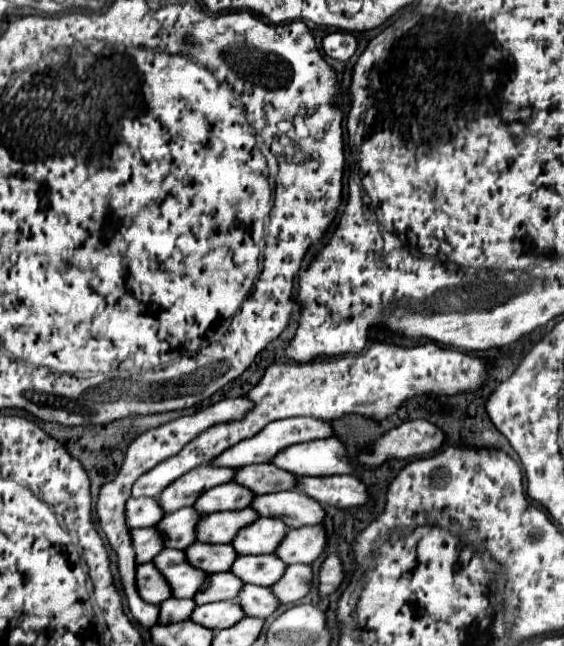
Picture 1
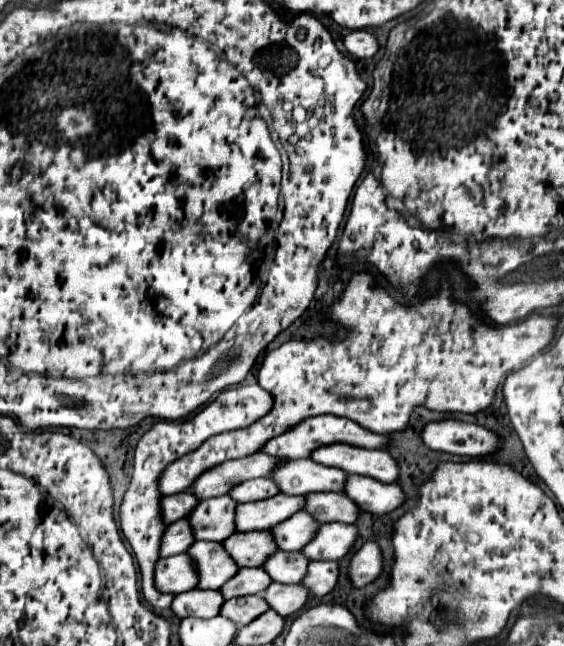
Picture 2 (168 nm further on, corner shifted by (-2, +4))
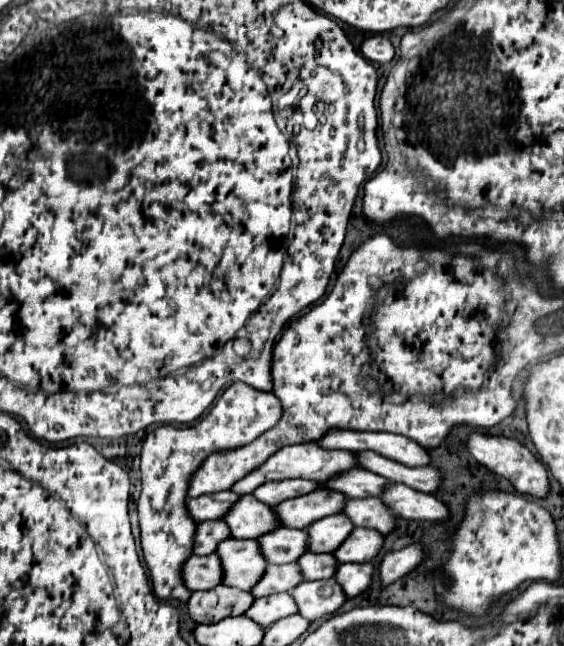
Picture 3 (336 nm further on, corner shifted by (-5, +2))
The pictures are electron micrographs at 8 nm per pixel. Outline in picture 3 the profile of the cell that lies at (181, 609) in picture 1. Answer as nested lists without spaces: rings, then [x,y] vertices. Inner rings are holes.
[[[216,585],[210,591],[194,591],[188,599],[188,613],[194,623],[218,623],[226,617],[242,615],[252,601],[246,591]]]

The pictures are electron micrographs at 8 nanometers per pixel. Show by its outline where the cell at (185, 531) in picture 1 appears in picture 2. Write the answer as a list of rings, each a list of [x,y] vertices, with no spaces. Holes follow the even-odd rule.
[[[229,495],[205,499],[197,505],[197,509],[187,517],[195,539],[207,541],[223,541],[235,533],[235,507],[237,501]]]

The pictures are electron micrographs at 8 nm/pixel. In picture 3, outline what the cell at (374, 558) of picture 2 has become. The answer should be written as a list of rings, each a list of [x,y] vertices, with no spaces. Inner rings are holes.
[[[410,545],[400,551],[388,551],[380,561],[380,581],[384,587],[392,585],[396,579],[410,573],[424,559],[422,549],[418,545]]]

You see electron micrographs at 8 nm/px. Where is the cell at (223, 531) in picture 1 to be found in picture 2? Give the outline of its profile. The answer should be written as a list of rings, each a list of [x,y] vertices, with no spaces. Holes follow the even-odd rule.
[[[275,495],[271,499],[255,501],[255,503],[239,503],[235,525],[237,531],[263,531],[269,527],[279,525],[281,521],[289,519],[291,515],[303,511],[305,497],[291,497],[291,495]]]

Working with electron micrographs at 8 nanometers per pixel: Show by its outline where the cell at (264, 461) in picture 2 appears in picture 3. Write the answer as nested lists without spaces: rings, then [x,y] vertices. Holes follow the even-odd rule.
[[[296,443],[296,445],[288,445],[286,449],[280,449],[272,457],[268,457],[258,469],[254,469],[252,473],[248,473],[240,481],[236,481],[230,491],[236,495],[246,495],[268,481],[282,481],[282,479],[294,479],[294,477],[312,479],[312,481],[326,481],[332,475],[342,473],[352,467],[356,467],[352,451],[326,451],[326,449],[320,449],[318,445],[312,445],[312,443]]]

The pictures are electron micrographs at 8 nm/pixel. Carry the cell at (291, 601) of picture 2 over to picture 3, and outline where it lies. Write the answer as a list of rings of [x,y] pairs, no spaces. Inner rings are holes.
[[[334,579],[302,581],[290,591],[290,595],[296,601],[298,613],[310,621],[332,615],[346,601],[342,587]]]

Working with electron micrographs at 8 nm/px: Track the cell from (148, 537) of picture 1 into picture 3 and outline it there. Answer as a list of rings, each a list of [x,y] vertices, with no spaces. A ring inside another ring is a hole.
[[[202,521],[202,523],[196,525],[192,553],[194,555],[210,555],[210,553],[214,553],[218,541],[222,541],[226,537],[230,537],[226,523],[222,523],[222,521]]]

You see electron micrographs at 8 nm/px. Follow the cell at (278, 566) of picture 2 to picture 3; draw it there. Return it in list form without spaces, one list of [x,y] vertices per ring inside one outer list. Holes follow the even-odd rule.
[[[304,553],[298,559],[298,567],[304,581],[316,581],[316,579],[330,579],[334,575],[338,561],[330,553]]]

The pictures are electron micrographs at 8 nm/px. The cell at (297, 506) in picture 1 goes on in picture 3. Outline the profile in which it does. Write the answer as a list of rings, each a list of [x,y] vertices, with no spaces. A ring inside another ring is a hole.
[[[368,497],[368,499],[346,499],[342,513],[356,525],[356,527],[368,527],[376,529],[382,535],[390,533],[394,529],[394,517],[382,505],[378,497]]]

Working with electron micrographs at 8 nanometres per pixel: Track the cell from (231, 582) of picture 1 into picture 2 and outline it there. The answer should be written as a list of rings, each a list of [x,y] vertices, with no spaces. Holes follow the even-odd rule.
[[[245,567],[231,581],[227,581],[221,587],[221,593],[223,593],[225,599],[245,597],[245,595],[259,595],[271,583],[273,583],[273,579],[267,577],[267,571],[263,571],[263,567]]]

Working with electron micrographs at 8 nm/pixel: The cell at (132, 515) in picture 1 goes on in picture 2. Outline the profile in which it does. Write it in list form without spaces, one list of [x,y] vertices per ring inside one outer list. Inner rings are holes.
[[[189,491],[175,493],[175,495],[165,495],[161,499],[163,519],[165,519],[165,523],[175,523],[175,521],[187,517],[197,505],[199,505],[199,499],[195,499],[195,495],[189,493]]]

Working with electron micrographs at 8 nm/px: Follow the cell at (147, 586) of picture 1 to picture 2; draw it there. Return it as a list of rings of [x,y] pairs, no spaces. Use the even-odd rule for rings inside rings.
[[[183,553],[167,559],[159,559],[155,567],[155,585],[165,593],[185,593],[195,589],[199,583],[193,559]]]

